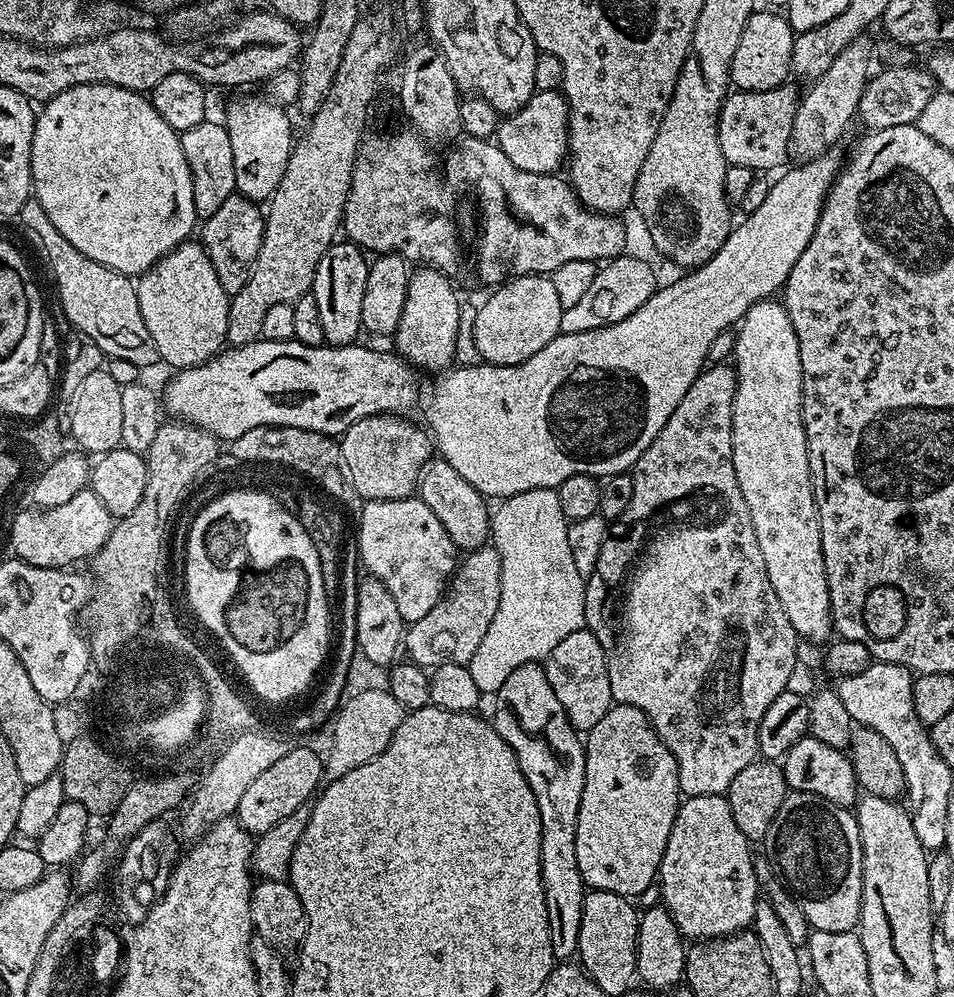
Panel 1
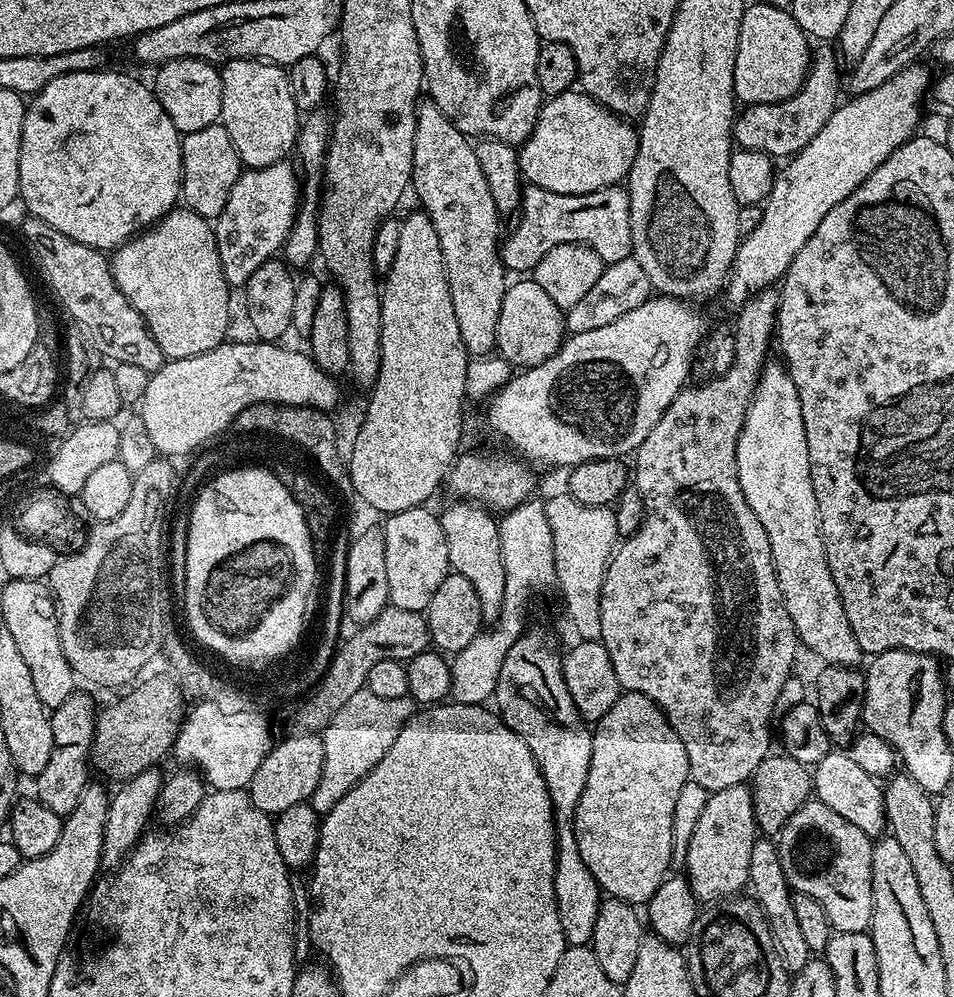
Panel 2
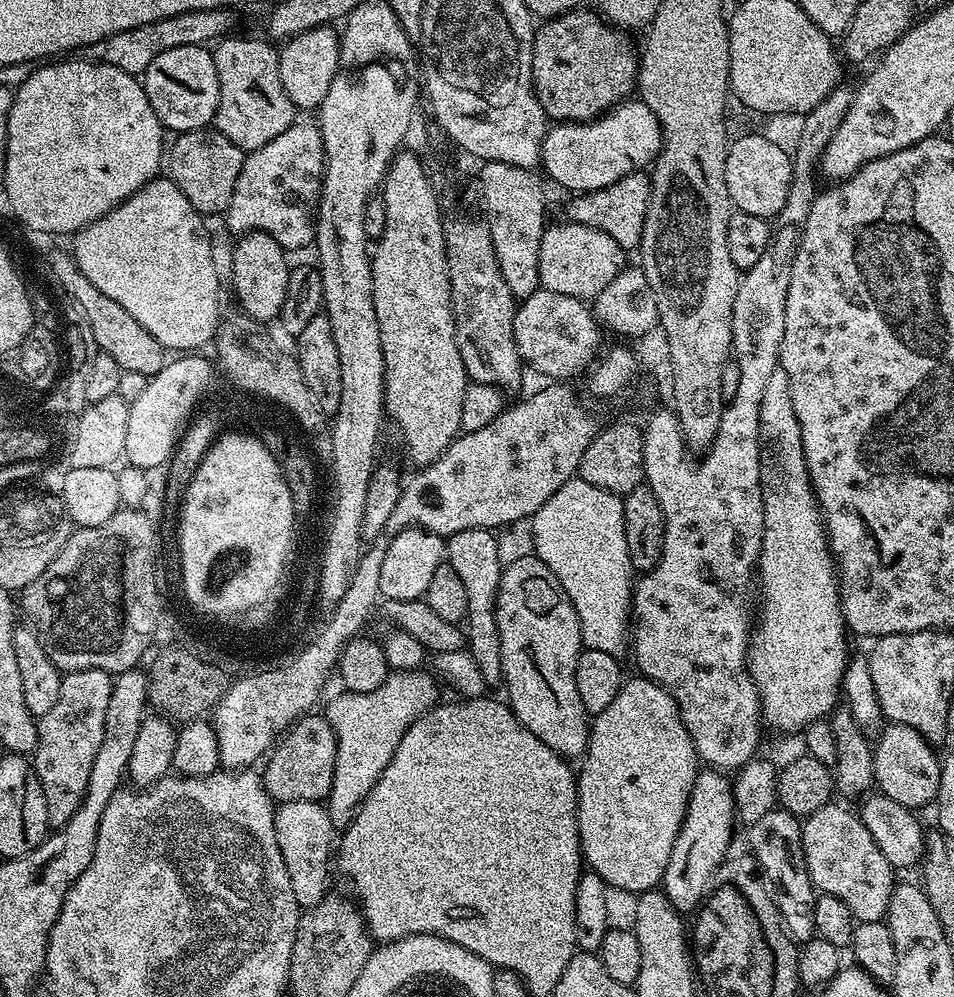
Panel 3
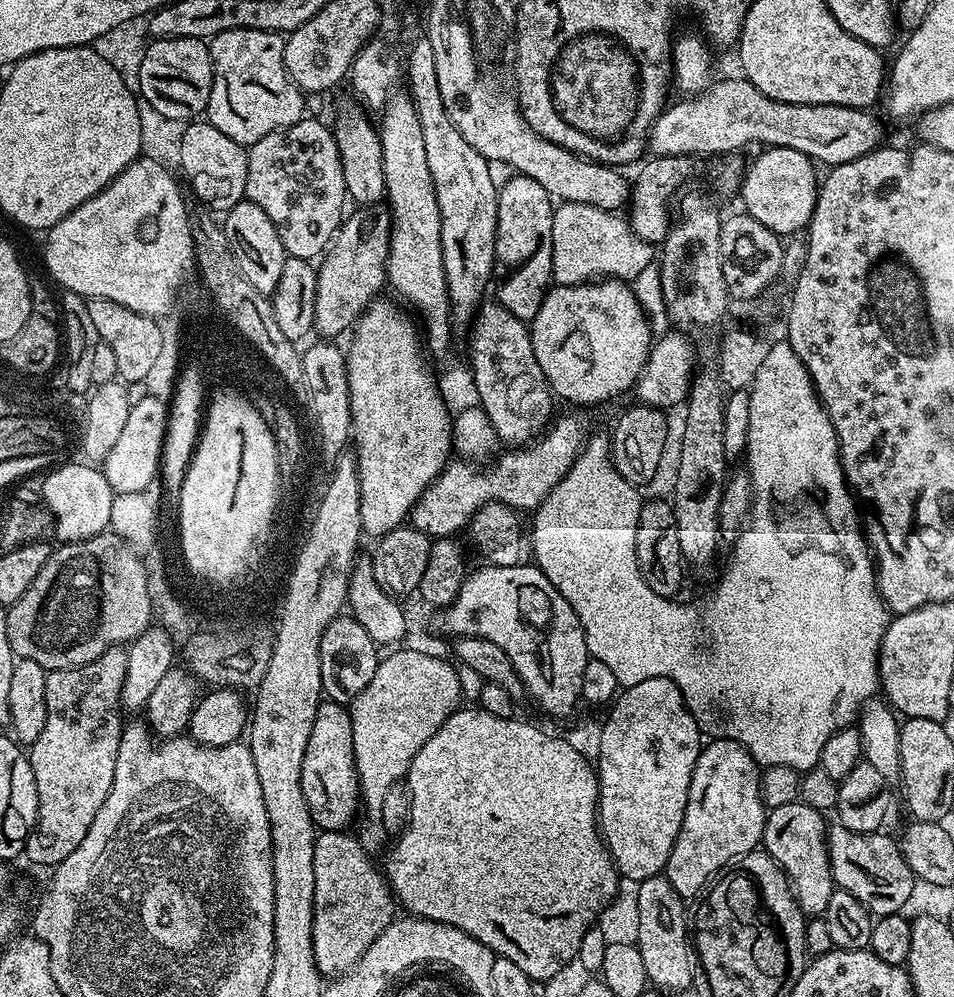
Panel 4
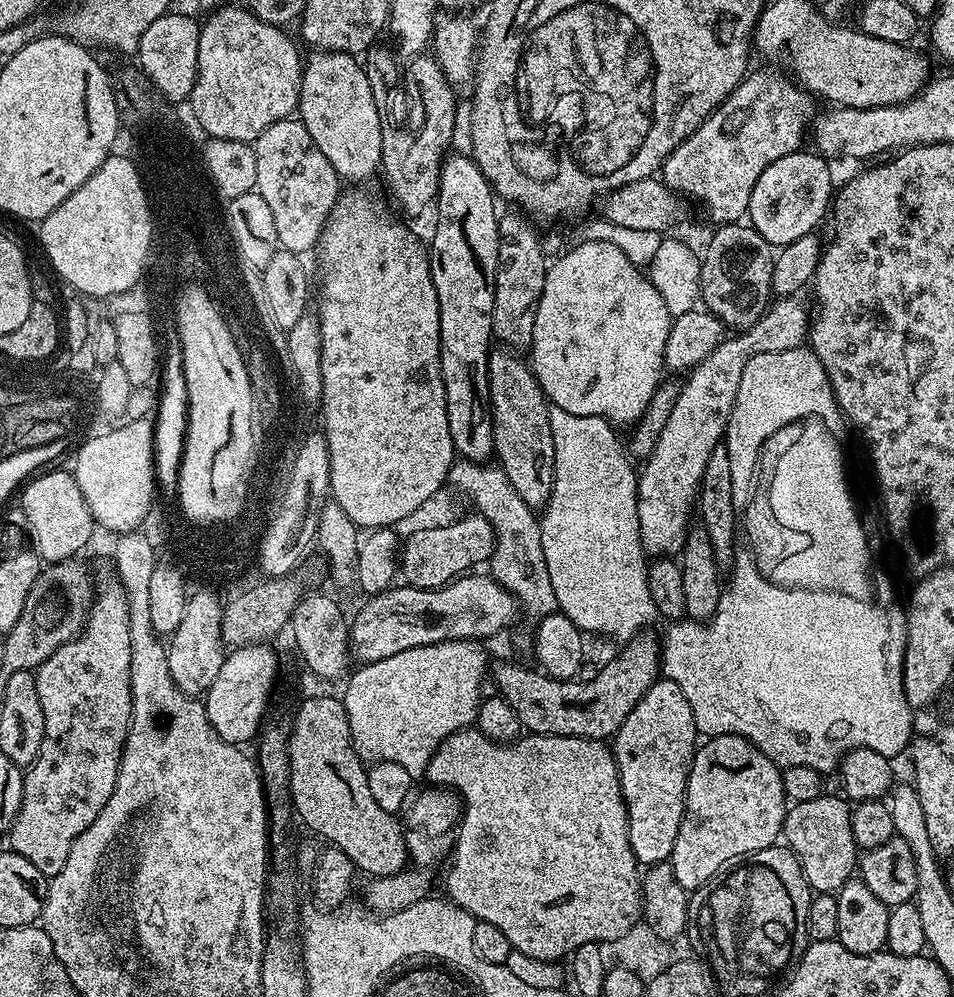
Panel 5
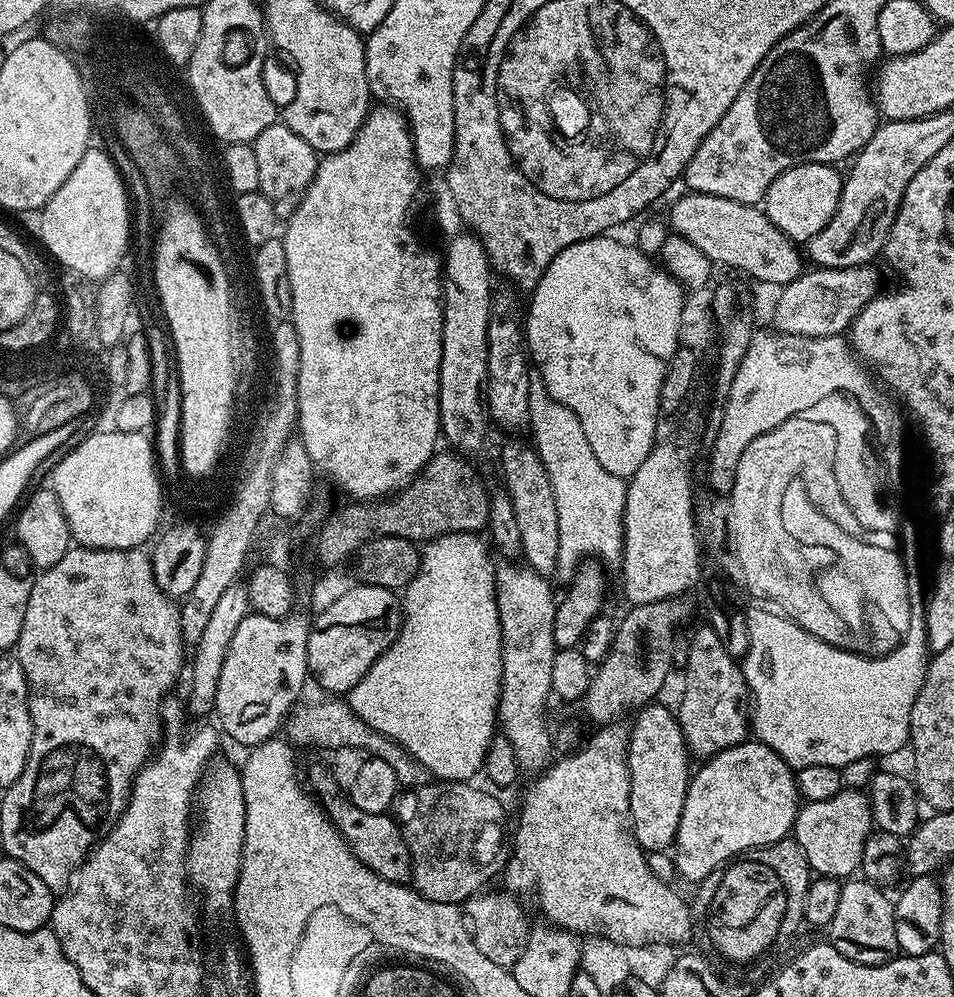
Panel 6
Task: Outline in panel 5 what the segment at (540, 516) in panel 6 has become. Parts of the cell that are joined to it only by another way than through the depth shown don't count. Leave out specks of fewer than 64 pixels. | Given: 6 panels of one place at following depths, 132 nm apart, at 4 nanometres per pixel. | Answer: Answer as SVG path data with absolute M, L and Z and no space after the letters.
M500 350L504 352L489 351L488 353L488 406L492 413L492 446L494 449L495 459L498 461L498 467L506 474L506 478L510 482L510 486L514 486L514 490L518 490L518 494L522 494L522 502L526 502L534 510L543 509L547 504L550 494L552 493L552 483L554 482L554 438L550 430L550 414L548 413L548 405L550 403L540 384L536 380L536 376L532 373L531 367L527 363L524 364L519 360L517 353L512 350Z

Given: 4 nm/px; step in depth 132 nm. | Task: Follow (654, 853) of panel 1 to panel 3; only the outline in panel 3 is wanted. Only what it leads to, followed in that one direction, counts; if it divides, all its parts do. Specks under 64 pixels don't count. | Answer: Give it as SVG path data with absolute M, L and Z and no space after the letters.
M643 678L635 679L625 679L624 683L620 685L614 702L610 702L610 706L606 706L606 710L602 710L602 714L598 714L591 721L588 734L588 746L582 756L584 765L578 768L578 779L576 782L576 821L578 822L580 851L582 853L583 863L591 871L597 872L609 888L617 887L619 890L639 894L653 891L663 881L666 862L670 862L670 850L674 850L674 842L680 833L680 827L688 809L688 799L696 781L698 757L694 750L694 742L682 722L678 706L670 693L661 684L656 684L652 680Z

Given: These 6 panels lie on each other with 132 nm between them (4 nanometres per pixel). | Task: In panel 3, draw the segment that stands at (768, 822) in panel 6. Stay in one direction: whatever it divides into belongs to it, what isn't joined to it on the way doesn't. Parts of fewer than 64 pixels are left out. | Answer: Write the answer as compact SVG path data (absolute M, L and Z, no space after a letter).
M720 770L697 771L680 833L674 842L674 850L670 850L670 862L666 862L662 891L681 914L691 913L703 901L713 872L730 852L732 827L737 827L738 821L732 780L724 776L727 775Z

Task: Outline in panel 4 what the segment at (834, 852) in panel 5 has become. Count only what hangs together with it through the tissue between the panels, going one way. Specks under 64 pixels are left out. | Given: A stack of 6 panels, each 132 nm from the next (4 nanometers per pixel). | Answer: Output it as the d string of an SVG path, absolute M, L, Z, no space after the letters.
M803 802L778 806L764 818L763 851L773 856L780 869L788 875L788 884L796 895L798 906L808 918L823 917L834 891L824 819L825 813Z

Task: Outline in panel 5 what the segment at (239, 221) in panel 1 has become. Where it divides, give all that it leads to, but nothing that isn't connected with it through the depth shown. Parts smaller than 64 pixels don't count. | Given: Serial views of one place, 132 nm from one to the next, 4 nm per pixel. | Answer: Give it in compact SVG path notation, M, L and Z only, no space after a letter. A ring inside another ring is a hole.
M298 118L274 122L254 142L258 178L254 191L262 194L274 214L279 247L286 252L305 254L317 247L328 216L342 195L342 181L334 166L314 146L310 130ZM341 187L341 188L340 188Z

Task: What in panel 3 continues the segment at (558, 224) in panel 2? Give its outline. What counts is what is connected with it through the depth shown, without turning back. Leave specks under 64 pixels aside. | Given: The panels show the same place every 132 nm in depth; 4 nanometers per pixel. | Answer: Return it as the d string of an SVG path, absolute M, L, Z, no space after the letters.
M647 171L631 172L626 174L626 178L618 178L618 182L602 190L573 195L572 201L568 204L567 219L581 223L582 226L597 228L602 233L608 234L610 238L614 238L618 246L625 250L639 249L651 189L652 178Z

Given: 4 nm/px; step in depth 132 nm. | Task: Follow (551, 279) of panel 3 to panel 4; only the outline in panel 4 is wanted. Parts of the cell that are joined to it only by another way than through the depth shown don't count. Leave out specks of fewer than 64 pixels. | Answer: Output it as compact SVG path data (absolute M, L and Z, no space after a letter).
M563 201L554 209L551 220L551 270L557 285L576 285L597 279L621 279L629 281L636 278L642 270L651 267L656 258L656 248L634 234L628 222L615 213L608 213L589 203L570 203Z

